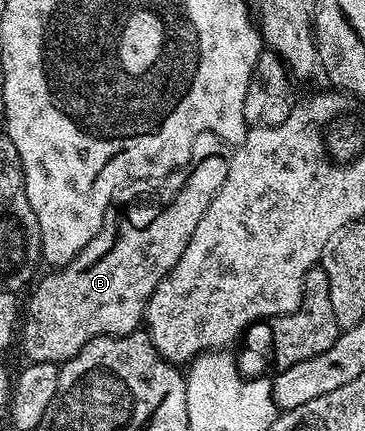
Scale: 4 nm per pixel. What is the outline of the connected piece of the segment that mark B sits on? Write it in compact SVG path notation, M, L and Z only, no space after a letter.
M196 134L190 151L190 163L183 164L178 171L170 173L157 186L151 187L154 188L151 192L146 192L147 181L133 181L128 188L130 197L126 204L134 208L134 217L126 216L126 208L121 202L110 204L96 238L92 238L92 242L88 242L88 246L84 246L84 250L80 250L80 254L73 256L67 264L51 271L54 272L51 276L44 277L42 281L39 279L33 285L34 293L30 296L30 305L27 308L25 305L24 323L20 328L20 344L22 340L22 348L27 356L25 359L61 365L80 354L80 350L84 350L84 346L96 338L127 336L129 332L139 331L156 286L160 286L176 262L180 262L180 254L184 254L188 238L192 238L200 218L204 218L204 210L208 210L216 190L220 190L228 174L231 155L231 145L225 144L216 134Z

